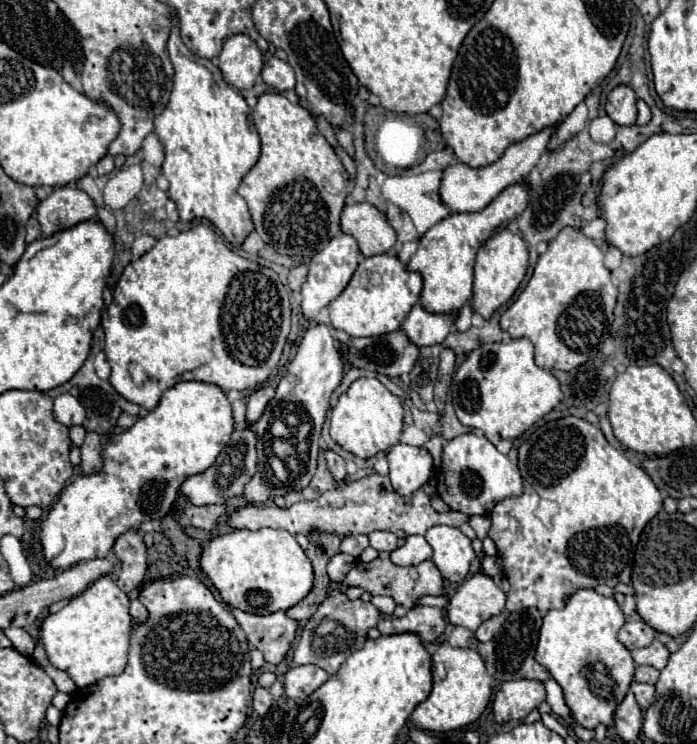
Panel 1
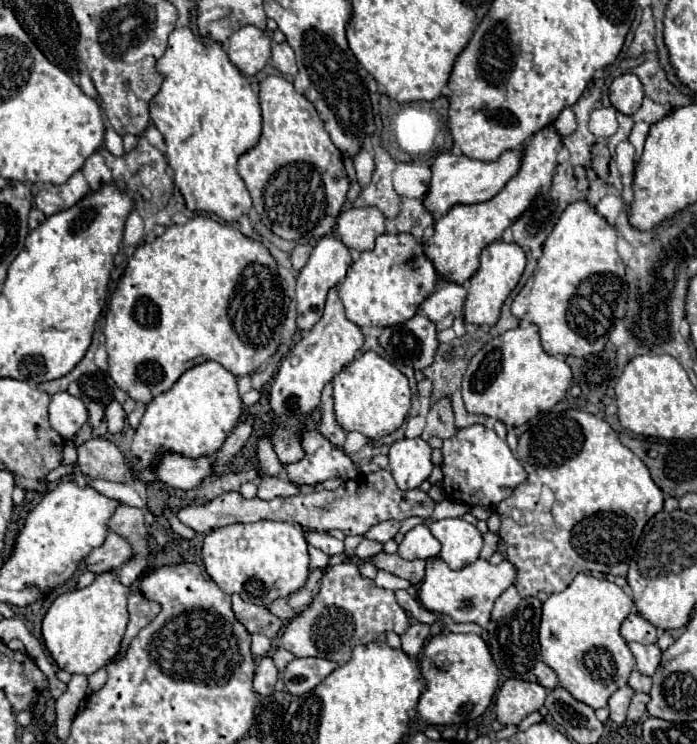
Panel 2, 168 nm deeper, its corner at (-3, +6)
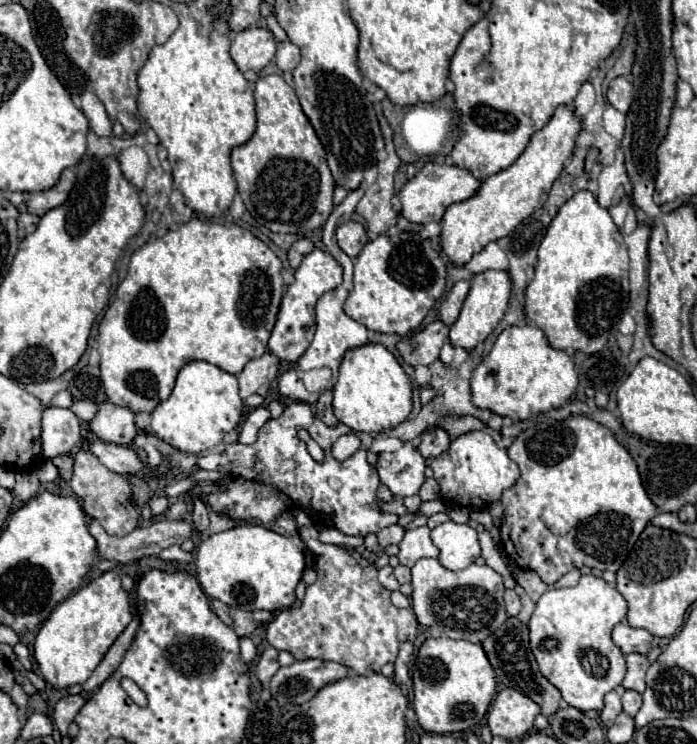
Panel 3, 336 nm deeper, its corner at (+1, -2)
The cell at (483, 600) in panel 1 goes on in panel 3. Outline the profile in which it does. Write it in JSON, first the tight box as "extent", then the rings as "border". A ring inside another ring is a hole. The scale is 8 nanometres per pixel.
{"extent":[411,558,509,642],"border":[[[421,558],[411,568],[411,574],[411,606],[419,624],[439,628],[449,638],[483,642],[509,618],[503,602],[503,578],[485,564],[471,564],[465,570],[451,572],[443,568],[443,564],[437,558]]]}

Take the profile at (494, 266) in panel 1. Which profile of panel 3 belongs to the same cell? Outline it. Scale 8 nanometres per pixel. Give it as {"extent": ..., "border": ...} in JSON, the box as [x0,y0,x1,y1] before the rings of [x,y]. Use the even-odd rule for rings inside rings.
{"extent":[449,270,511,350],"border":[[[487,270],[487,272],[475,274],[471,278],[471,290],[469,290],[469,294],[465,298],[463,310],[461,310],[459,318],[455,320],[455,324],[451,324],[449,342],[453,346],[461,346],[465,350],[473,350],[479,342],[483,342],[495,330],[497,322],[501,320],[501,316],[507,310],[509,294],[511,294],[511,278],[509,278],[507,272]]]}

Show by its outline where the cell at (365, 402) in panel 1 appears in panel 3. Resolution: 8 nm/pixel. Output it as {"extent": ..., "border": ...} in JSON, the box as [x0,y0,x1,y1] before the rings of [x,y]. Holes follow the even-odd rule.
{"extent":[333,344,411,436],"border":[[[365,344],[345,352],[333,388],[333,410],[341,424],[355,432],[361,430],[377,436],[407,420],[411,408],[411,380],[383,344]]]}

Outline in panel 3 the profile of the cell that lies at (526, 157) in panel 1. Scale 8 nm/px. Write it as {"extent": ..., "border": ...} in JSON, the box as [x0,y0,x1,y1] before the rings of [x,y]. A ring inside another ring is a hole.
{"extent":[399,162,481,224],"border":[[[427,162],[399,192],[401,210],[399,214],[407,218],[413,224],[425,224],[425,222],[439,222],[447,210],[447,206],[455,202],[463,202],[465,198],[471,198],[477,192],[477,186],[481,180],[473,178],[469,170],[447,166],[447,164],[435,164]]]}

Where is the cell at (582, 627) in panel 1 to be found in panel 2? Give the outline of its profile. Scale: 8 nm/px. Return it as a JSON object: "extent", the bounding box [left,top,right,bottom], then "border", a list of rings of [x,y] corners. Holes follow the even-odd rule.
{"extent":[539,574,635,710],"border":[[[577,574],[575,580],[563,592],[551,594],[543,602],[543,614],[541,614],[541,626],[539,626],[541,658],[547,666],[555,670],[555,674],[559,676],[559,684],[575,700],[591,706],[593,710],[605,708],[609,696],[627,684],[629,674],[635,668],[635,658],[627,642],[619,634],[619,626],[629,616],[631,608],[633,608],[633,600],[617,584],[587,576],[587,574]]]}

